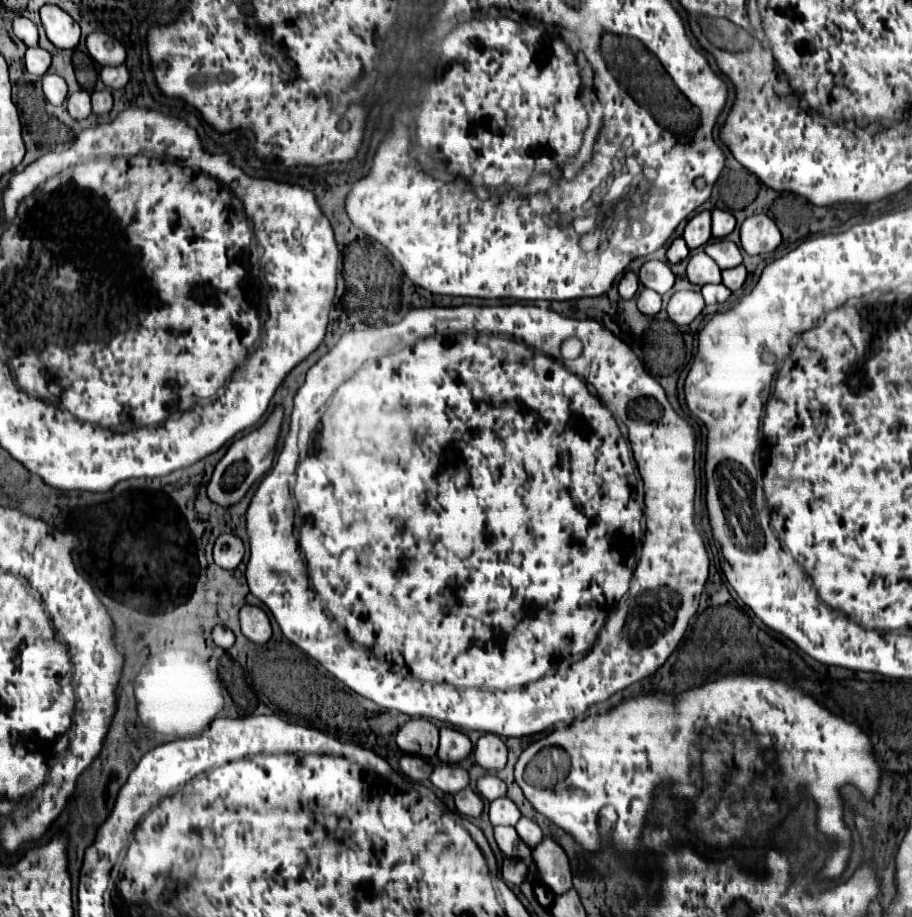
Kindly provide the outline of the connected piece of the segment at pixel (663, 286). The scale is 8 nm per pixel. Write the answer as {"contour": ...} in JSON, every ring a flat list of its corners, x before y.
{"contour":[[651,260,651,262,643,264,643,268,639,270,639,280,647,288,651,288,651,290,655,290,659,294,665,294,675,284,675,276,673,276,669,264,657,262,657,260]]}

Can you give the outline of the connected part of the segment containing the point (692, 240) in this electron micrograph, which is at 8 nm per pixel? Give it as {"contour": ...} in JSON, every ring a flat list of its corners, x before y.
{"contour":[[703,210,693,216,685,226,683,238,691,250,705,246,711,240,711,212]]}

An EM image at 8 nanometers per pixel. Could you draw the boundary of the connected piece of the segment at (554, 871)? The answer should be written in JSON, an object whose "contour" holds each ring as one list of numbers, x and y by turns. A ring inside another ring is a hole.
{"contour":[[543,838,541,844,533,848,533,860,537,864,541,880,555,894,563,894,573,888,569,858,557,842,553,842,551,838]]}

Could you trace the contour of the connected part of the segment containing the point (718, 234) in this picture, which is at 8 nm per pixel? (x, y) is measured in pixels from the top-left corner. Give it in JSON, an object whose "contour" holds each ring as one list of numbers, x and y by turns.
{"contour":[[713,210,713,236,715,238,725,238,735,230,735,216,727,210]]}

